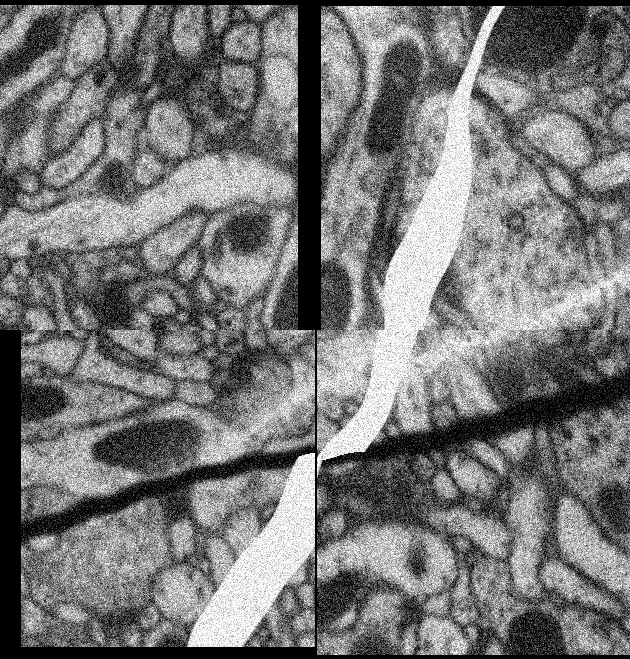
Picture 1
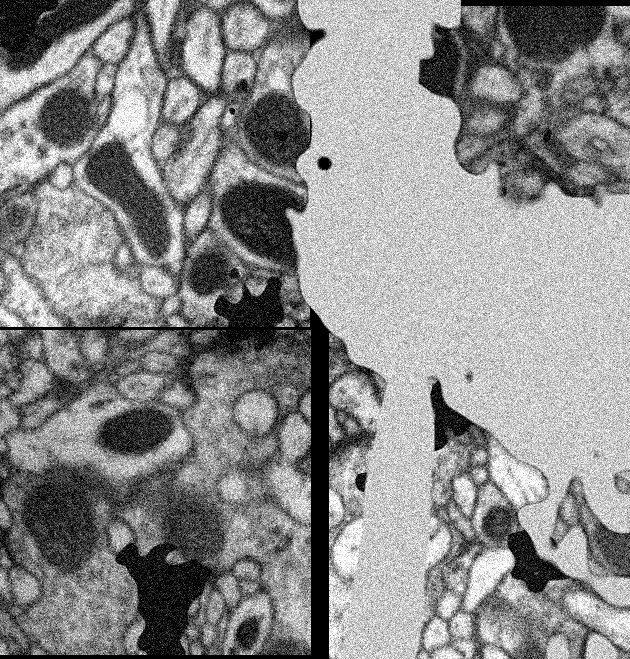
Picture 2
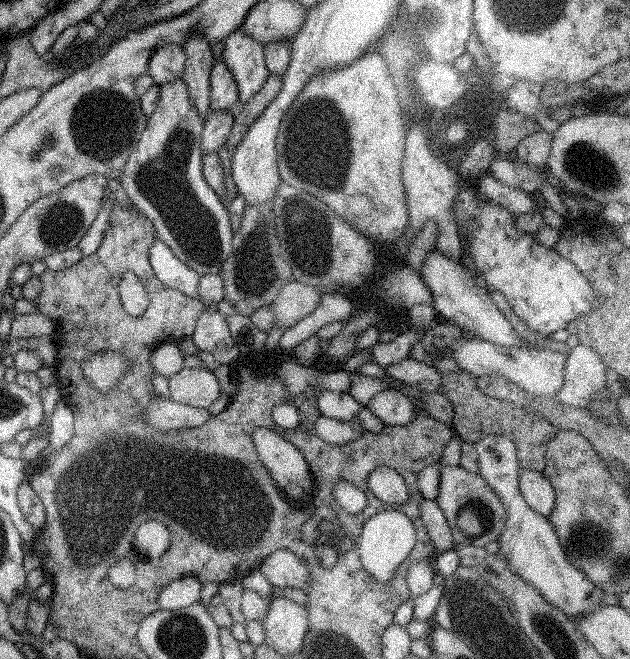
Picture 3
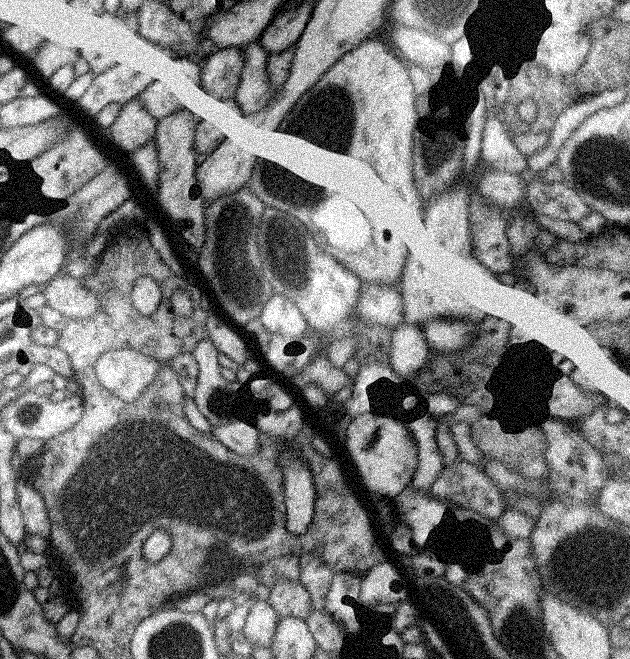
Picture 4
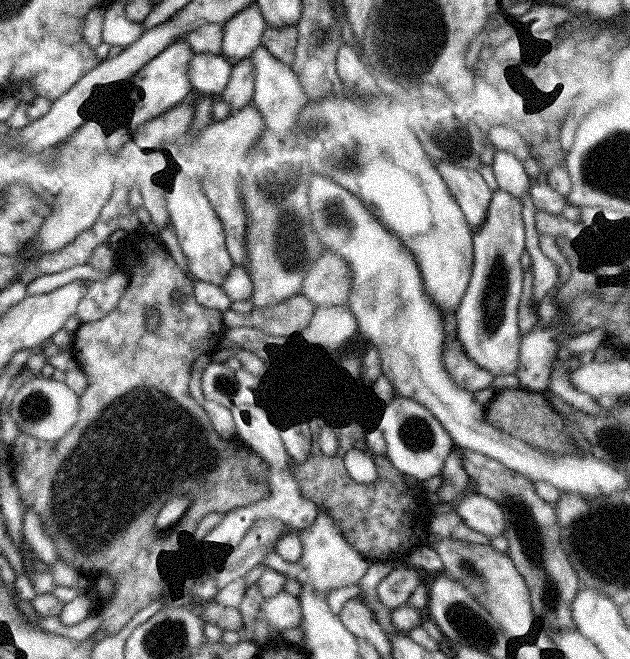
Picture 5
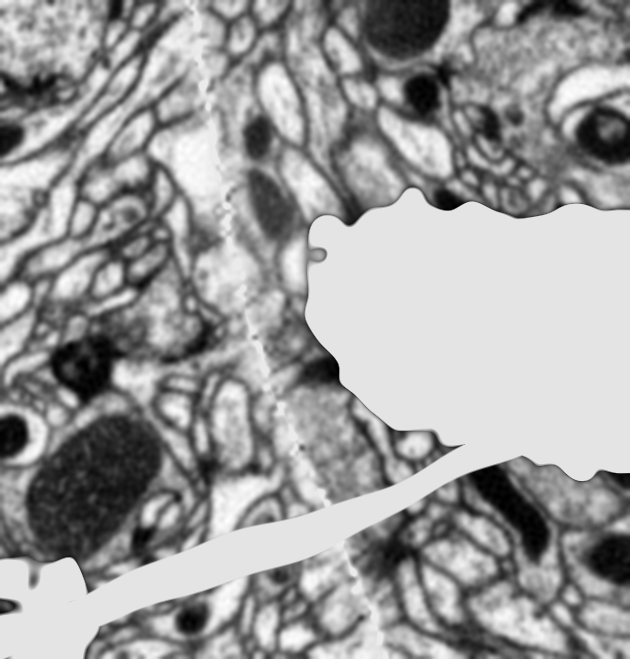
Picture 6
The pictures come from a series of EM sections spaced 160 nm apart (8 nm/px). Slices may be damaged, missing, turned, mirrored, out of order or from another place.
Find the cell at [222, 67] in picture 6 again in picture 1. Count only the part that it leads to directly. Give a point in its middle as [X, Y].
[87, 45]

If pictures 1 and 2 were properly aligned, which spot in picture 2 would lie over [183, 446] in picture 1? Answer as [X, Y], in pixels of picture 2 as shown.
[147, 444]

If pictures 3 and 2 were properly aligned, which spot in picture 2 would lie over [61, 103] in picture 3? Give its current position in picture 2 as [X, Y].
[28, 99]

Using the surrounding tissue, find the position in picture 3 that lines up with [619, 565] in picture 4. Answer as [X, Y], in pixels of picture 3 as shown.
[625, 546]

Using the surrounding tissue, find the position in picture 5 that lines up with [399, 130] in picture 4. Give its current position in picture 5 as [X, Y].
[405, 140]

